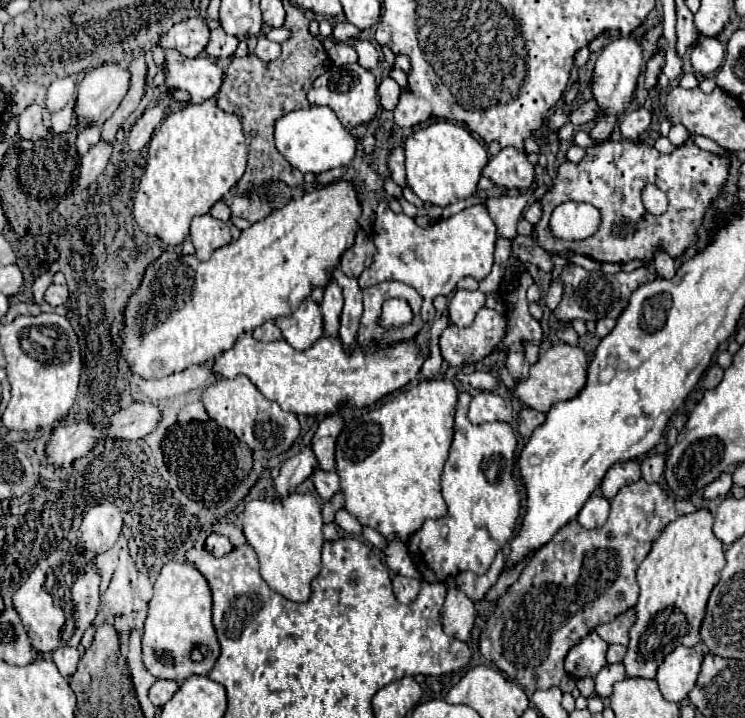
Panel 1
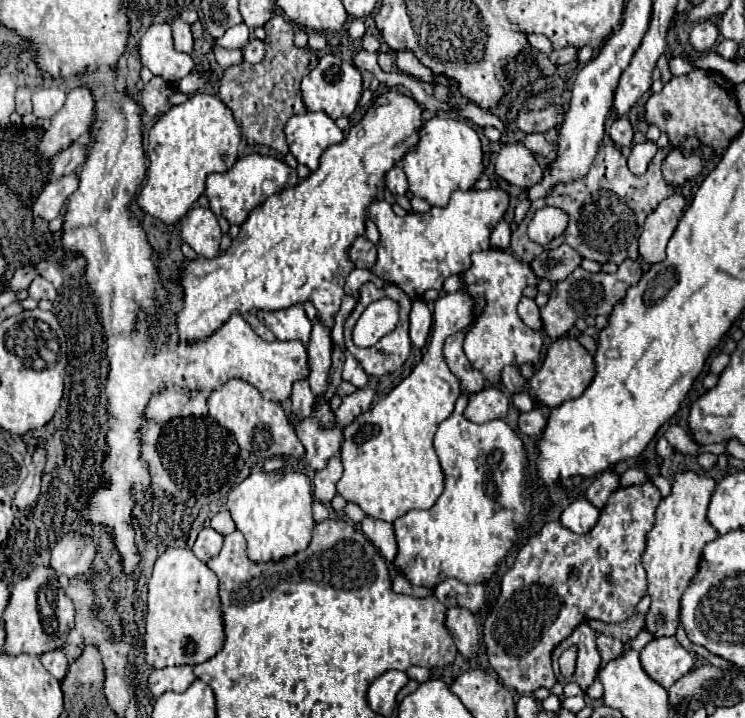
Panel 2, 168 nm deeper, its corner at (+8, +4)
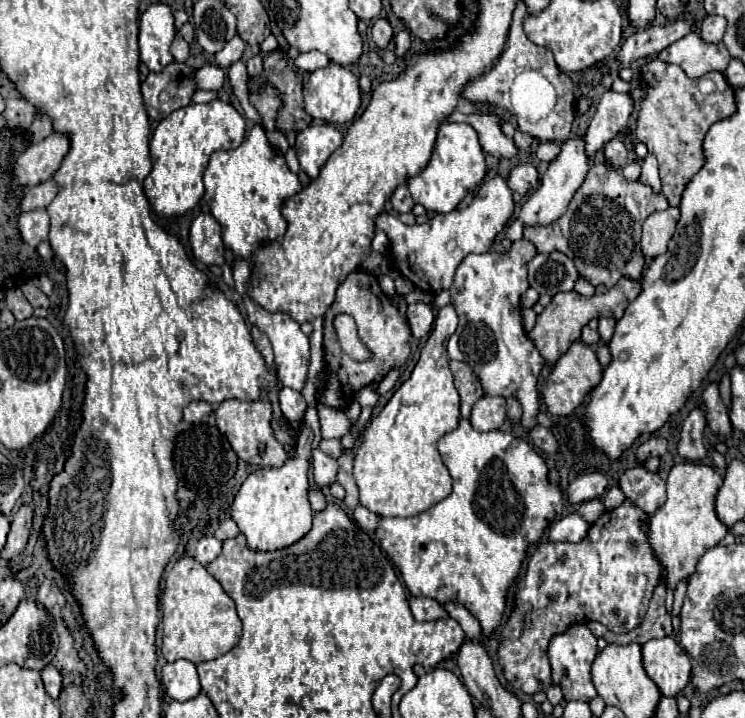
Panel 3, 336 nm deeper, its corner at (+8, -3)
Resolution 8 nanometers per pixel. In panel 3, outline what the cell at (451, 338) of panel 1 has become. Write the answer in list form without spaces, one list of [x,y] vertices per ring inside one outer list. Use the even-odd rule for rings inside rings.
[[[449,361],[449,367],[453,371],[453,379],[455,379],[455,387],[461,395],[461,417],[469,417],[471,407],[477,399],[483,397],[483,387],[477,379],[477,375],[473,373],[473,369],[467,363],[461,361]]]

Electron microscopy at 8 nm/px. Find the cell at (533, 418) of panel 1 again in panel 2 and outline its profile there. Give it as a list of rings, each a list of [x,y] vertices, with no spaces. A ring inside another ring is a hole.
[[[533,408],[531,412],[519,416],[519,430],[525,436],[539,436],[545,430],[545,424],[547,424],[547,416],[543,416],[539,408]]]

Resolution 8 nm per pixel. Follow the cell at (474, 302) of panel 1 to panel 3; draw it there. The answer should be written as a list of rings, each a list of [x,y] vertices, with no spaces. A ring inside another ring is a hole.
[[[453,305],[439,309],[433,329],[411,377],[393,393],[383,411],[371,419],[355,449],[353,477],[359,489],[361,505],[379,517],[411,517],[427,511],[451,493],[451,475],[441,461],[437,441],[457,429],[459,393],[449,371],[445,343],[457,329],[457,311]]]

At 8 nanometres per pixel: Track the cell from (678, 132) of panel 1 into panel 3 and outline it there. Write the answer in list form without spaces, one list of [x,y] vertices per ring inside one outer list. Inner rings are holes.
[[[649,153],[649,155],[643,159],[641,183],[651,185],[655,193],[659,193],[659,191],[661,191],[661,181],[659,181],[659,175],[657,175],[657,159],[655,159],[655,155],[653,155],[653,153]]]

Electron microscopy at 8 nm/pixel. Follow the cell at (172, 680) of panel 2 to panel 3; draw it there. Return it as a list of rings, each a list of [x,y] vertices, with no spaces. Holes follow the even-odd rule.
[[[185,659],[167,663],[161,669],[161,683],[165,693],[175,701],[189,701],[201,693],[195,665]]]

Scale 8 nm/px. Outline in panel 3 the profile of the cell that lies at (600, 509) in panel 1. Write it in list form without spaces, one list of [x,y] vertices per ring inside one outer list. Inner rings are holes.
[[[571,513],[561,517],[559,521],[555,521],[551,525],[549,531],[549,539],[551,541],[569,541],[569,543],[579,543],[587,531],[589,531],[589,523],[579,515],[579,513]]]

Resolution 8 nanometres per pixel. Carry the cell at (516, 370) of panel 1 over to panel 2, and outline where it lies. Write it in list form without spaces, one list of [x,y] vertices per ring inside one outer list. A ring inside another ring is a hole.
[[[507,366],[503,370],[503,386],[509,394],[519,394],[523,390],[523,384],[525,384],[525,380],[521,378],[521,374],[515,366]]]

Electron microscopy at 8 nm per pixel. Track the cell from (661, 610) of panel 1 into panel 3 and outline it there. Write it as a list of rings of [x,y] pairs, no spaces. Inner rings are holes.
[[[681,463],[681,465],[675,465],[671,471],[669,471],[669,477],[667,477],[667,501],[663,507],[659,507],[651,519],[649,519],[649,543],[653,547],[653,555],[655,559],[659,561],[659,565],[667,571],[665,575],[665,585],[669,589],[675,589],[679,581],[683,579],[689,579],[695,571],[695,565],[699,561],[699,557],[709,549],[709,547],[715,547],[719,545],[719,541],[725,537],[725,525],[717,519],[715,515],[715,495],[721,487],[723,479],[719,475],[719,471],[707,463]]]

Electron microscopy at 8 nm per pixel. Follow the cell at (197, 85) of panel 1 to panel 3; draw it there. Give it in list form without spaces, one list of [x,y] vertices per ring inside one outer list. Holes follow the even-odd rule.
[[[151,5],[139,21],[139,57],[149,71],[163,71],[175,61],[169,51],[173,37],[171,9],[167,5]]]

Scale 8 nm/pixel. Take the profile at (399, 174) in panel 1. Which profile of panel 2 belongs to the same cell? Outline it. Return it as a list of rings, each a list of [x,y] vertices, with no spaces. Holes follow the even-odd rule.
[[[395,166],[393,170],[389,170],[385,178],[385,186],[391,190],[391,194],[397,194],[397,196],[403,196],[407,192],[407,178],[401,166]]]

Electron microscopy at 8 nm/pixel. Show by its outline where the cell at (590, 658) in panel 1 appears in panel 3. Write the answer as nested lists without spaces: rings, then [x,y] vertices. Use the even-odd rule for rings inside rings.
[[[571,625],[565,633],[555,635],[549,643],[549,663],[553,669],[553,683],[563,689],[567,701],[591,701],[597,697],[597,691],[591,683],[591,663],[597,657],[597,639],[587,629],[587,625]]]

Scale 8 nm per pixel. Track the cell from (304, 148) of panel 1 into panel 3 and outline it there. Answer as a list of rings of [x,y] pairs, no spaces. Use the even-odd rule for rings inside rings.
[[[311,125],[297,133],[295,151],[301,169],[315,179],[329,155],[341,147],[343,135],[333,125]]]

